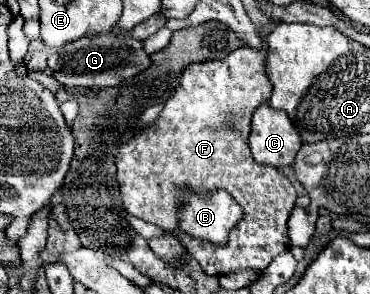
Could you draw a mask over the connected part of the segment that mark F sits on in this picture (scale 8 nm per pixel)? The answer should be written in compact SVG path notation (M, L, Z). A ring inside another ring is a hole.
M266 44L262 48L242 46L230 52L222 60L190 64L186 72L178 76L178 86L174 88L172 96L164 102L164 108L158 114L158 118L152 124L144 126L138 132L138 136L134 136L118 152L116 176L120 182L120 192L122 192L126 212L174 234L180 240L180 244L188 250L188 254L196 258L202 270L210 276L220 276L226 272L238 272L248 268L254 268L254 270L268 268L268 264L278 254L290 248L286 222L296 202L296 190L278 168L258 164L252 158L252 152L248 146L252 112L260 104L268 102L272 92L272 82L268 80L268 74L266 74L266 54L268 54ZM182 188L190 192L198 192L200 196L202 192L226 190L242 206L246 220L240 218L240 222L230 230L228 240L224 244L212 244L206 240L192 238L178 228L178 212L180 212L178 206L180 206L180 200L184 200L184 194L180 192Z

